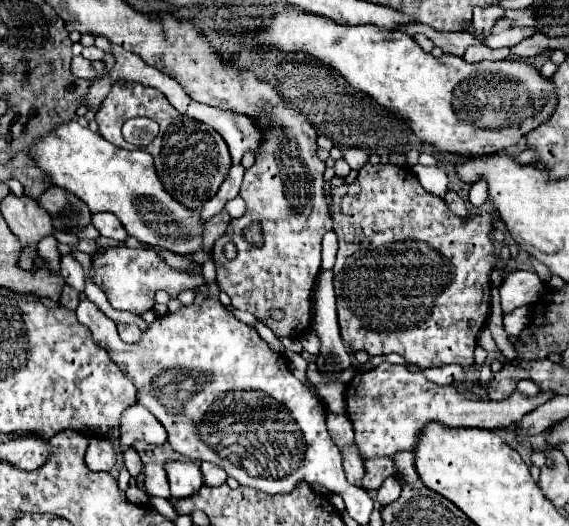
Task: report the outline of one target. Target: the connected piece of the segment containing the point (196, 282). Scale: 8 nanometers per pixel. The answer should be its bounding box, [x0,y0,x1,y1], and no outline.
[92,246,204,314]

